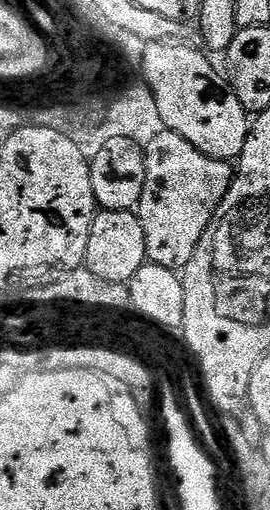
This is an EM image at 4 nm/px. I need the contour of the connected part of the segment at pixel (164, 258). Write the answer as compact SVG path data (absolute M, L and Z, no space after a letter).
M165 130L143 147L145 183L137 208L144 234L148 263L178 272L193 257L217 205L225 197L233 178L233 167L226 159L213 159L193 149L185 137Z

